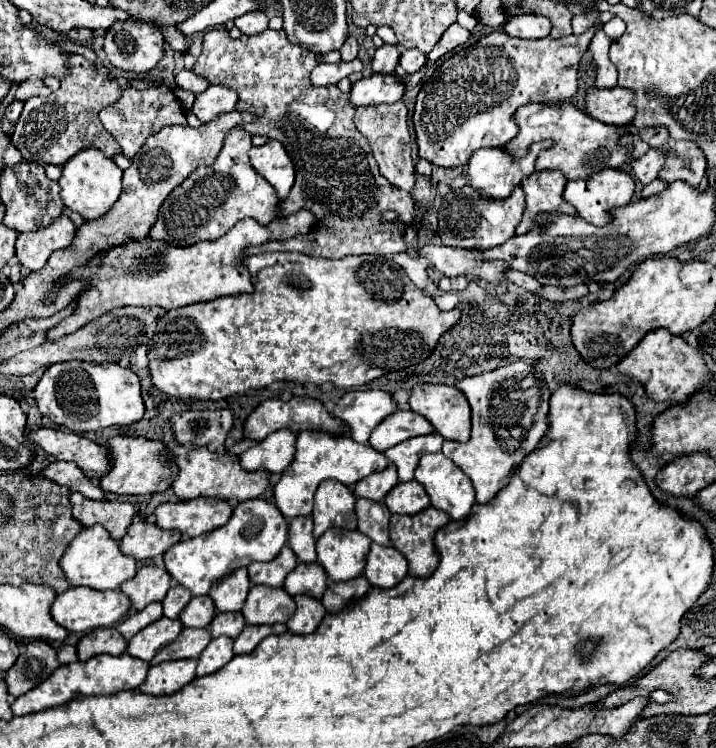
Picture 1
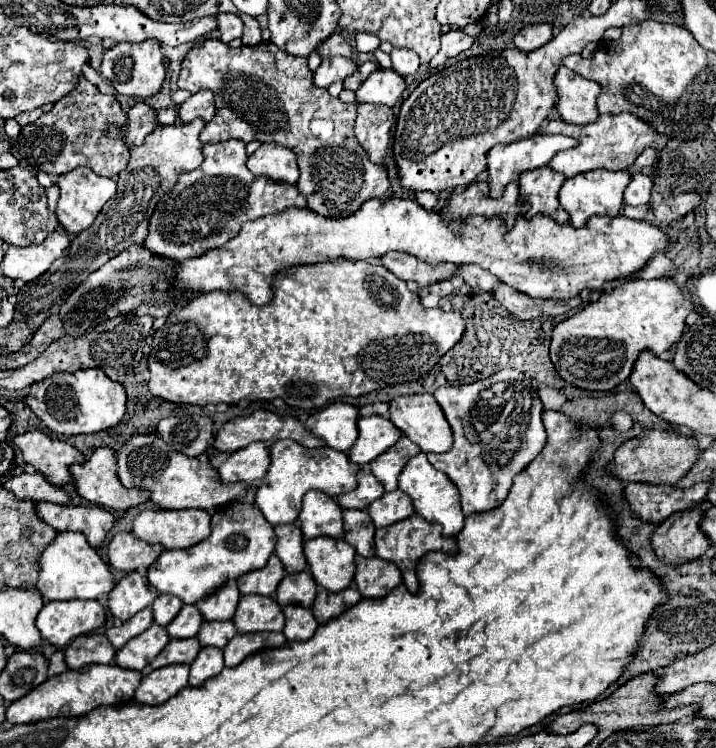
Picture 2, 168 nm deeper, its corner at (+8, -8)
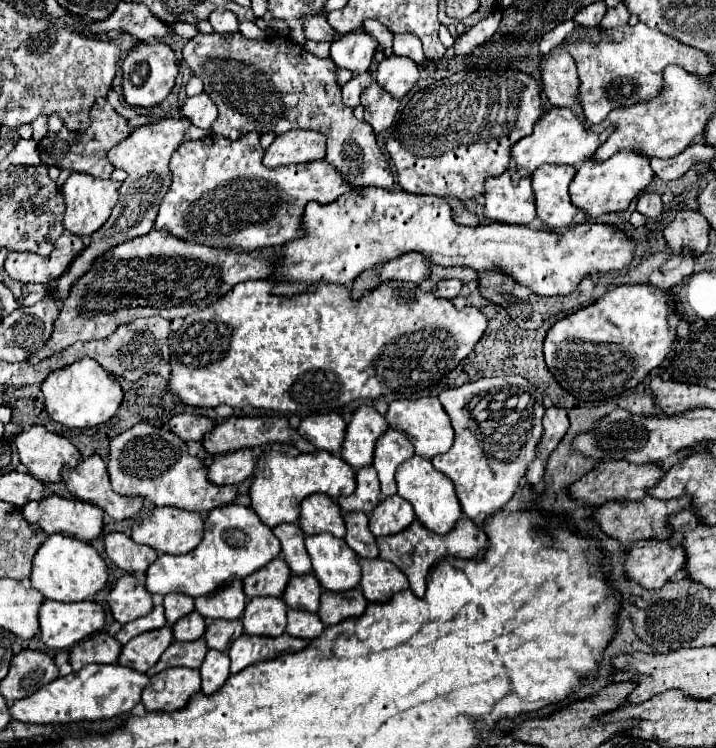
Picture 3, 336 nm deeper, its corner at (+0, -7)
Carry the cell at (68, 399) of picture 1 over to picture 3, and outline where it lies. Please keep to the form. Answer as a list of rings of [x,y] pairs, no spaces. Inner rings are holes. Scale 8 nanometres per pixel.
[[[84,358],[68,368],[52,372],[40,386],[44,394],[44,406],[52,420],[68,428],[94,428],[106,424],[120,408],[124,390],[116,376],[106,372],[96,360]]]

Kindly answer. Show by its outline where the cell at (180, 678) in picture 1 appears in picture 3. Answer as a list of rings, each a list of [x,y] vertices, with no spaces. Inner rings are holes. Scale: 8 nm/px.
[[[166,668],[150,678],[150,684],[142,692],[146,710],[174,712],[186,706],[188,698],[200,690],[200,672],[194,668]],[[156,682],[162,682],[162,690],[156,690]]]

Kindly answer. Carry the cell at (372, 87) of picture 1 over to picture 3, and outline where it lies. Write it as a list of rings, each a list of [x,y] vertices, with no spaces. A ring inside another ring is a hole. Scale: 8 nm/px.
[[[404,56],[384,58],[376,70],[376,82],[382,86],[382,90],[390,92],[390,96],[398,100],[412,90],[418,78],[418,66]]]

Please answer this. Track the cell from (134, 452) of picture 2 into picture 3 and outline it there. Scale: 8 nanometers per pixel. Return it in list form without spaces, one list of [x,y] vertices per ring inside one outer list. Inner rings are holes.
[[[136,424],[112,438],[108,474],[112,488],[122,496],[142,496],[156,506],[174,506],[200,514],[230,504],[238,496],[236,486],[214,486],[206,478],[202,460],[190,456],[188,446],[176,434],[150,424]]]

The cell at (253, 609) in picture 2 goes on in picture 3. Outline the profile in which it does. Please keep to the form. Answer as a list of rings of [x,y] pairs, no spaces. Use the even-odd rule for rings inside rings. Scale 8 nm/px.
[[[252,598],[242,614],[246,634],[256,636],[280,636],[286,630],[288,606],[282,598]]]

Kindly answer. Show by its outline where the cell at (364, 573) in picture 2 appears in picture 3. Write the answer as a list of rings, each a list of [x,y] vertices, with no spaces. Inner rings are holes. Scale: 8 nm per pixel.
[[[360,558],[362,566],[362,592],[368,602],[388,602],[396,592],[408,588],[406,576],[382,558]]]

